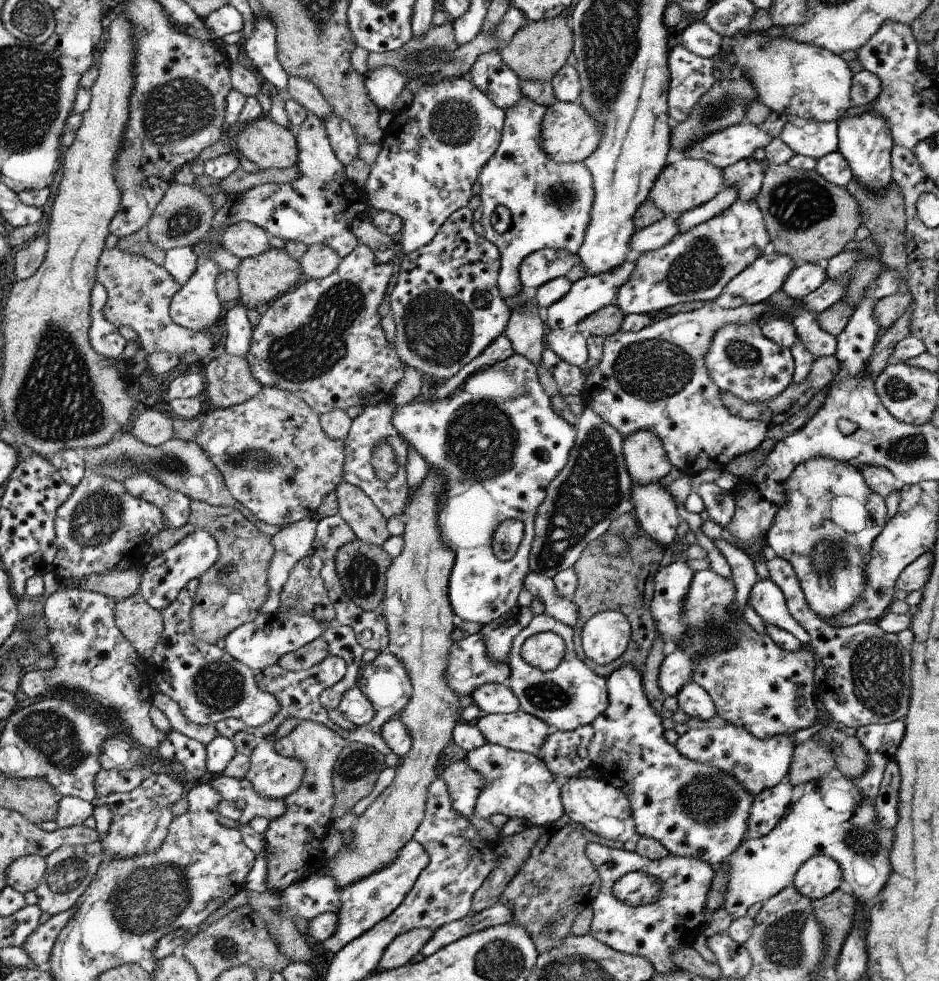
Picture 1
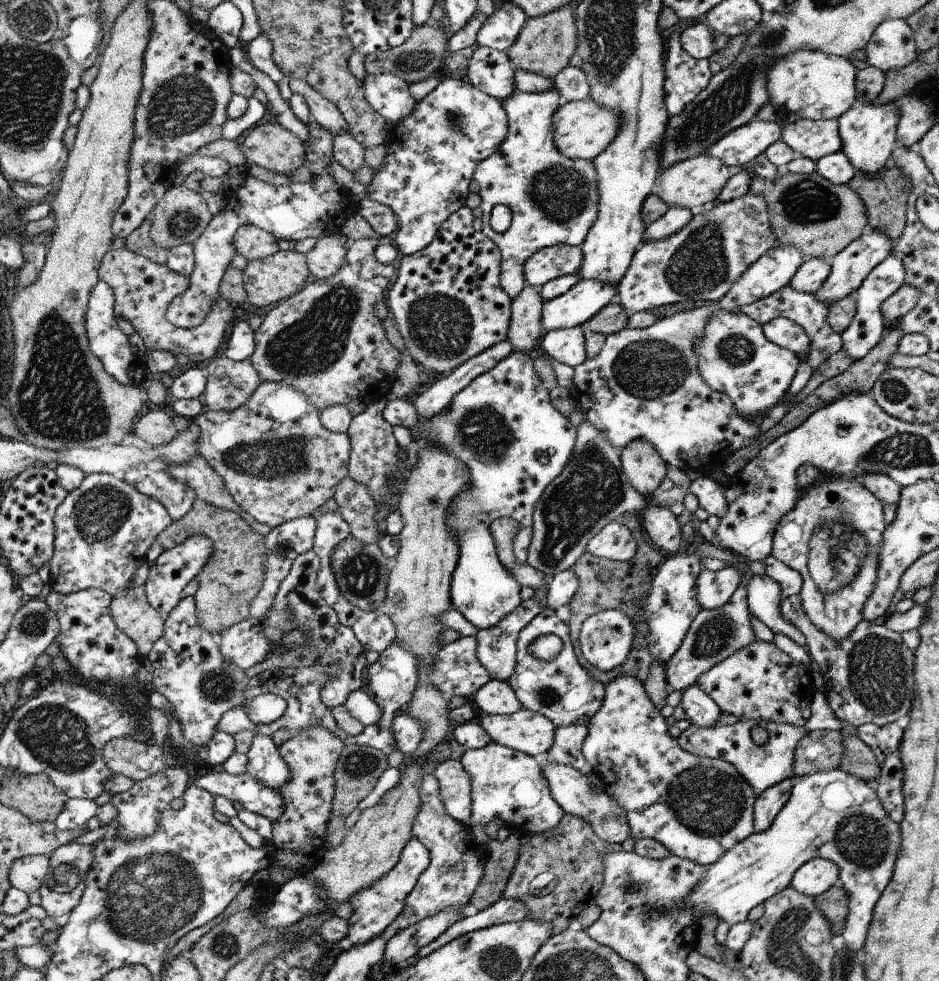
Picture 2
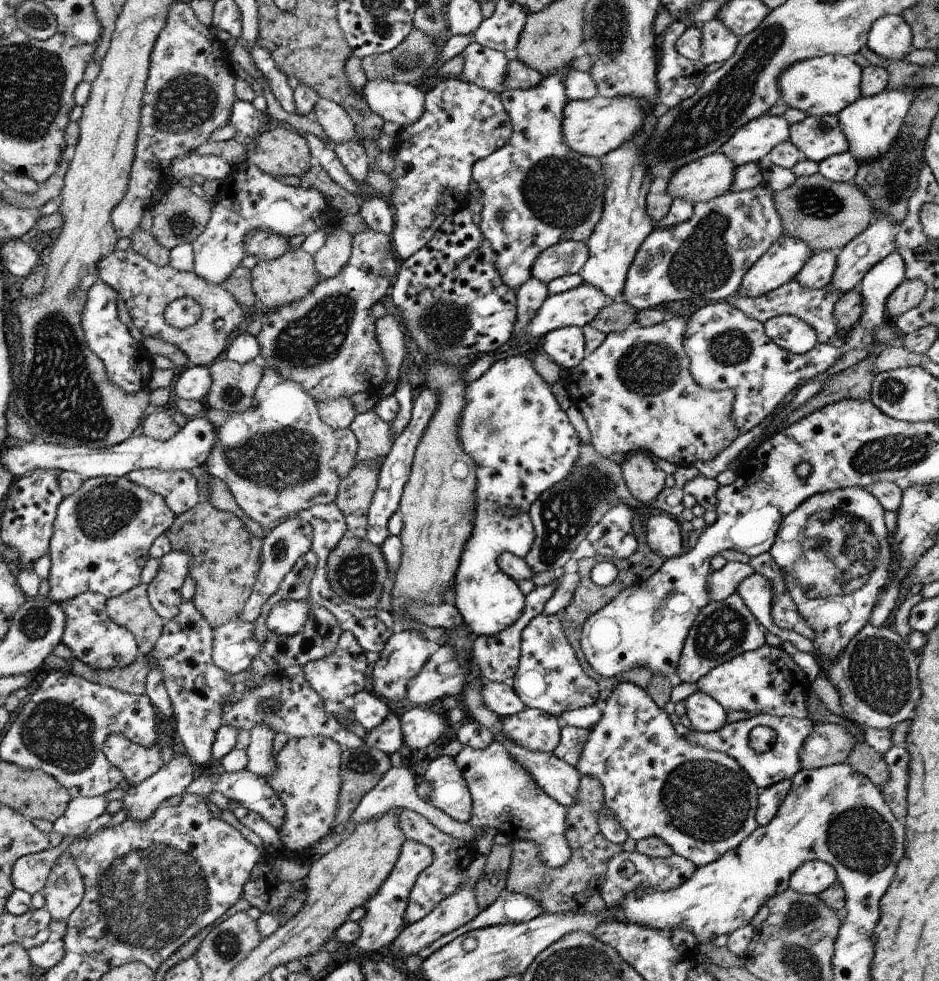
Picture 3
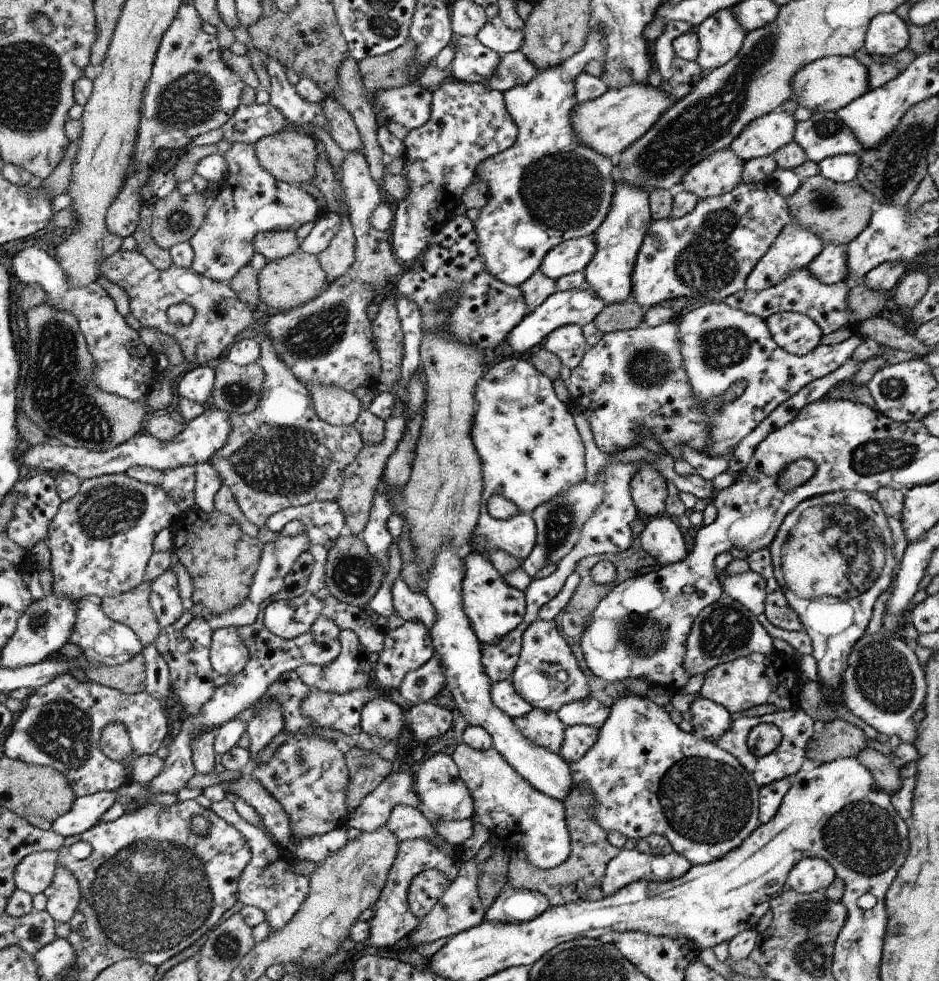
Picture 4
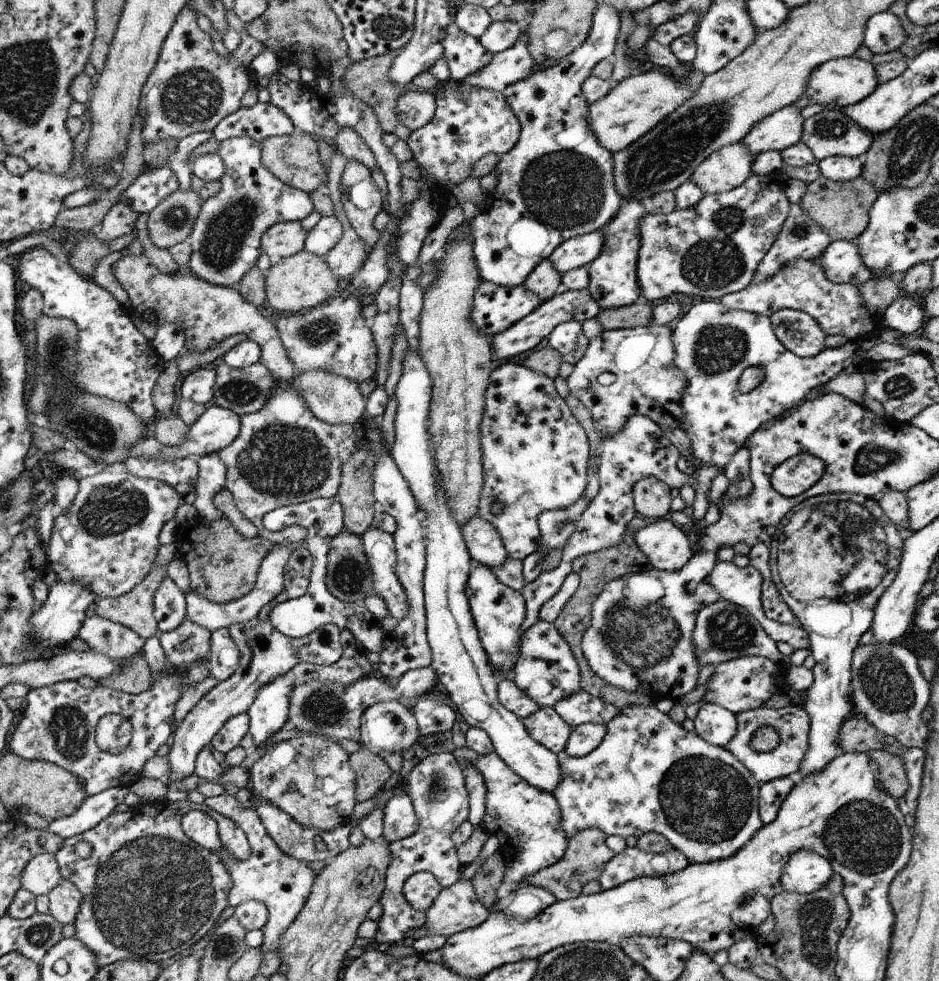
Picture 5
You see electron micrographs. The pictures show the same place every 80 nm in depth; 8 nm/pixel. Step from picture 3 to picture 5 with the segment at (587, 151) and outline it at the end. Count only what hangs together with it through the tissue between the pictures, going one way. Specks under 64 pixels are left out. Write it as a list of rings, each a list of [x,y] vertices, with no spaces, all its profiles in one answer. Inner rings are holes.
[[[652,70],[636,74],[636,76],[630,75],[621,82],[612,84],[606,96],[588,107],[589,127],[602,148],[612,154],[620,152],[652,130],[652,127],[672,114],[677,106],[689,99],[704,77],[705,74],[702,71],[696,70],[691,70],[688,83],[679,83],[665,70]]]

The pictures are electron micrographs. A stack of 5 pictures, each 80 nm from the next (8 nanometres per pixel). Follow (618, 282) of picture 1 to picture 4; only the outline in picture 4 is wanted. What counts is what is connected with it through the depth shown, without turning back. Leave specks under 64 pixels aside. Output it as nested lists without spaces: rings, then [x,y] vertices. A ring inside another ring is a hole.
[[[588,286],[581,289],[570,291],[557,291],[552,294],[541,306],[536,310],[527,314],[527,316],[514,326],[508,336],[506,342],[516,352],[524,352],[534,348],[537,344],[544,341],[554,330],[559,327],[576,324],[584,327],[586,324],[593,323],[596,316],[604,310],[606,304],[600,300],[600,296],[596,296]]]

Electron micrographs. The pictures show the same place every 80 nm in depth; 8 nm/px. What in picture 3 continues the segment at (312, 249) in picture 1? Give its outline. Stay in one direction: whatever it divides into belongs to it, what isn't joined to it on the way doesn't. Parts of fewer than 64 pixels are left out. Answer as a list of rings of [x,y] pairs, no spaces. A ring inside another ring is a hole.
[[[341,228],[330,233],[326,244],[313,255],[321,278],[328,279],[340,274],[351,259],[353,242],[352,234]]]

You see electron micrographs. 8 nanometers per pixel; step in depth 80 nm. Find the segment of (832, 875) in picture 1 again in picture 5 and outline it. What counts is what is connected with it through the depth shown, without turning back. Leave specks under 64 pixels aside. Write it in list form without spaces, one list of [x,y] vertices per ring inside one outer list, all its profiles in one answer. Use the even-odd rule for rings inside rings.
[[[800,850],[792,853],[784,866],[781,885],[784,891],[810,894],[826,887],[834,874],[829,860],[815,852]]]

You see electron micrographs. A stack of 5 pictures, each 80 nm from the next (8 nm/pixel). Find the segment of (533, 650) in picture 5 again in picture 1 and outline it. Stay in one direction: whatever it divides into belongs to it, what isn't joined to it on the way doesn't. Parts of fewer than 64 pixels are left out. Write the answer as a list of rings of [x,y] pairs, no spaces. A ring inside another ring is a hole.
[[[545,612],[534,617],[530,624],[514,637],[507,663],[510,665],[511,673],[506,684],[519,700],[520,710],[542,719],[552,731],[568,732],[584,725],[591,725],[592,721],[608,708],[606,678],[592,672],[592,669],[578,658],[573,644],[573,628],[553,619]],[[544,631],[555,632],[565,640],[567,646],[565,658],[553,671],[548,672],[530,666],[521,655],[524,641],[529,636]]]

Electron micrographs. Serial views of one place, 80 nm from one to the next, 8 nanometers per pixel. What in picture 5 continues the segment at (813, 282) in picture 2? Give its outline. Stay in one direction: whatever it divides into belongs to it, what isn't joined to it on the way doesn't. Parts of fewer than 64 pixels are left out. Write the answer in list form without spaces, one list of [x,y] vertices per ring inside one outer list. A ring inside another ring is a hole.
[[[832,241],[815,261],[822,267],[826,278],[839,285],[858,286],[874,278],[874,271],[864,266],[853,241]]]

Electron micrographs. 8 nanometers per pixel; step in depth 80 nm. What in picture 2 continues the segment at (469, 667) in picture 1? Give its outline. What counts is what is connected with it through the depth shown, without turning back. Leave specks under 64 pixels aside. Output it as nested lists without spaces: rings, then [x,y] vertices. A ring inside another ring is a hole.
[[[461,637],[444,645],[428,670],[428,682],[450,698],[459,695],[471,699],[491,678],[476,658],[477,638]]]

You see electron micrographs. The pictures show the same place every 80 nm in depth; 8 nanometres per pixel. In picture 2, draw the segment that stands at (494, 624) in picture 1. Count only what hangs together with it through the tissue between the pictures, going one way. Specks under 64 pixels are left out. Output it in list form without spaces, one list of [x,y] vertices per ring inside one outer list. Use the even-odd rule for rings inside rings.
[[[533,597],[530,600],[523,601],[516,611],[508,616],[504,616],[504,620],[494,628],[486,628],[479,630],[476,634],[478,648],[476,648],[476,658],[478,662],[486,668],[486,672],[490,674],[491,679],[500,681],[510,680],[510,676],[514,674],[516,668],[517,644],[520,632],[542,612],[542,604],[538,598]]]

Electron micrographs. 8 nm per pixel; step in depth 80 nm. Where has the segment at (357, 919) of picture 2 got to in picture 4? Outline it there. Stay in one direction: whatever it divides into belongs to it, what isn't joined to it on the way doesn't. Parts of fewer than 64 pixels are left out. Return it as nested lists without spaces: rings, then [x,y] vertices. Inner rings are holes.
[[[426,838],[406,839],[399,842],[399,855],[396,856],[394,867],[387,877],[386,887],[383,889],[382,896],[371,910],[374,910],[374,918],[367,922],[372,930],[366,945],[376,948],[390,948],[398,944],[403,938],[407,938],[416,928],[419,927],[421,919],[410,912],[410,906],[407,900],[408,888],[412,878],[420,875],[422,872],[440,870],[450,880],[458,879],[458,866],[454,864],[455,852],[440,848],[435,841],[426,840]]]

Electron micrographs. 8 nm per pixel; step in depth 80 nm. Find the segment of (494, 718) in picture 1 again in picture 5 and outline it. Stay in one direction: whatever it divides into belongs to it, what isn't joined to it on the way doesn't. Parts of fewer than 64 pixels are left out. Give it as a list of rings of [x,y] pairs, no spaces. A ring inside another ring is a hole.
[[[540,707],[534,714],[521,721],[528,734],[538,744],[545,746],[557,755],[563,754],[571,733],[571,726],[568,726],[552,707]]]

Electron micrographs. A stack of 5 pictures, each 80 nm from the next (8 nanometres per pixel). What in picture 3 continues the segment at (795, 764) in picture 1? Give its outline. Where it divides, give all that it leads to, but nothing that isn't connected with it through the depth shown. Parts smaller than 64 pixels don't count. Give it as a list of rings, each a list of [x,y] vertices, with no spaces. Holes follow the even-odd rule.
[[[815,723],[812,734],[806,738],[802,750],[800,750],[800,765],[802,769],[813,770],[824,766],[845,763],[856,746],[856,737],[849,728],[841,724]]]

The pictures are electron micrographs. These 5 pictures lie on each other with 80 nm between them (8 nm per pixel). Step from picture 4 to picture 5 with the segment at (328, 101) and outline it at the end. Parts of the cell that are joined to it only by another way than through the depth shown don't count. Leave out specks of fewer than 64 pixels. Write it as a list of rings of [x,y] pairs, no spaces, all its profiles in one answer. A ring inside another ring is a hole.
[[[342,127],[334,138],[333,144],[347,160],[358,161],[370,170],[375,169],[377,162],[375,154],[368,148],[364,139],[352,127]]]

